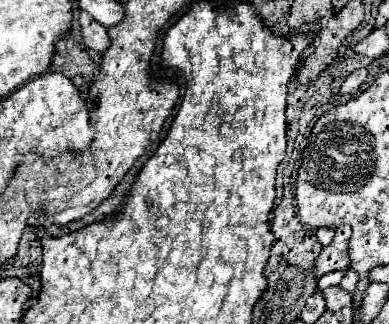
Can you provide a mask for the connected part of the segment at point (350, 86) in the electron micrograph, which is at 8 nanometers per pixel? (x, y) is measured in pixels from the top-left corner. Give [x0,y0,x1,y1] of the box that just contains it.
[340,68,368,94]

